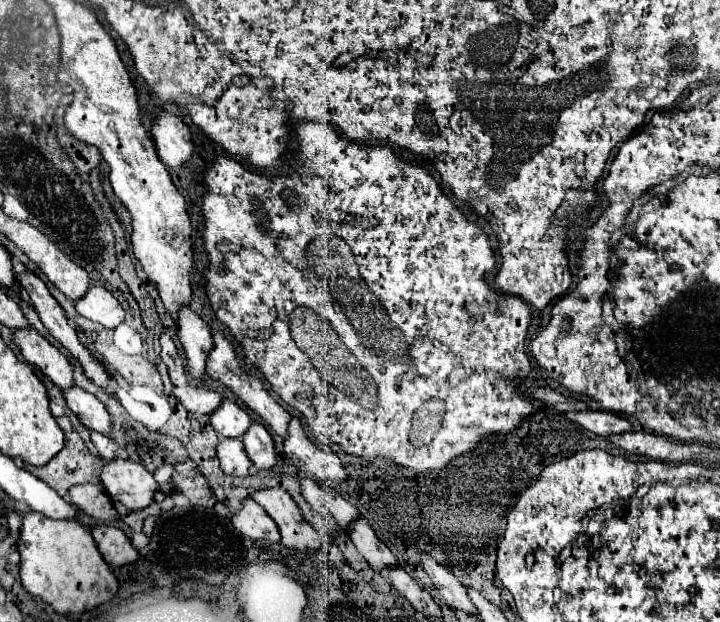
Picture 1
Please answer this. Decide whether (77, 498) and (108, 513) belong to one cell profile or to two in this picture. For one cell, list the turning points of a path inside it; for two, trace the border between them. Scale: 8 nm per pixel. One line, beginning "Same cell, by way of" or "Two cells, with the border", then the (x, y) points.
Same cell, by way of (92, 506)

